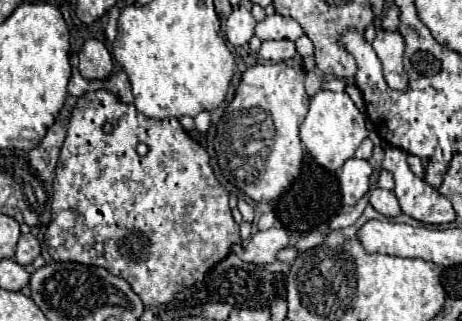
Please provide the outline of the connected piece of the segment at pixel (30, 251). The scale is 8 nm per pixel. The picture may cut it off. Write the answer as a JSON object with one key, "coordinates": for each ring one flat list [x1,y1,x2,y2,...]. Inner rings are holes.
{"coordinates":[[20,235,18,247,16,247,16,261,20,265,32,265,32,261,40,255,40,243,34,235]]}

